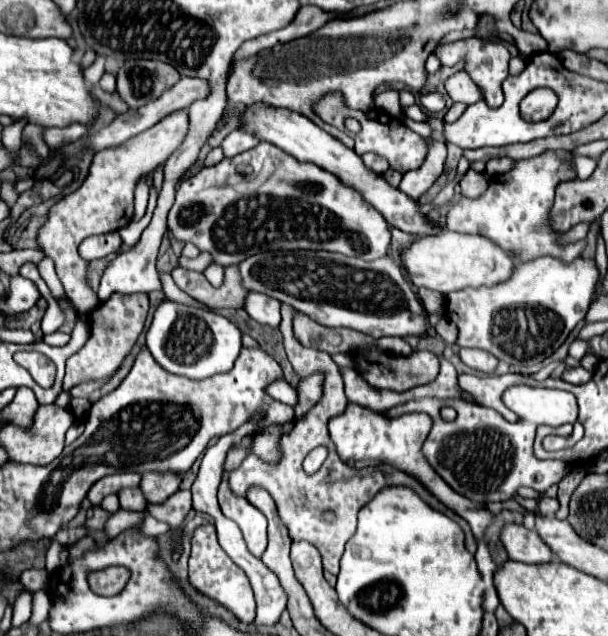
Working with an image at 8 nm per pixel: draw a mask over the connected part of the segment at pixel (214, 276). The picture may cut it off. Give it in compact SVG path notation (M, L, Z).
M211 264L211 266L205 268L203 274L205 274L205 278L207 278L213 286L221 286L221 282L223 282L223 266Z

